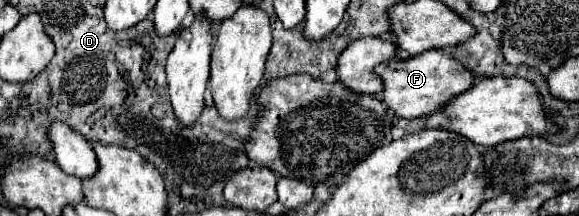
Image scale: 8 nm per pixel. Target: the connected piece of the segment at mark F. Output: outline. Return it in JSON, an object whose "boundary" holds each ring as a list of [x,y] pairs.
{"boundary":[[[428,50],[414,58],[386,60],[374,68],[376,76],[382,80],[382,102],[392,108],[402,118],[428,116],[444,108],[452,96],[462,94],[472,86],[472,72],[462,68],[450,54],[444,50]]]}

